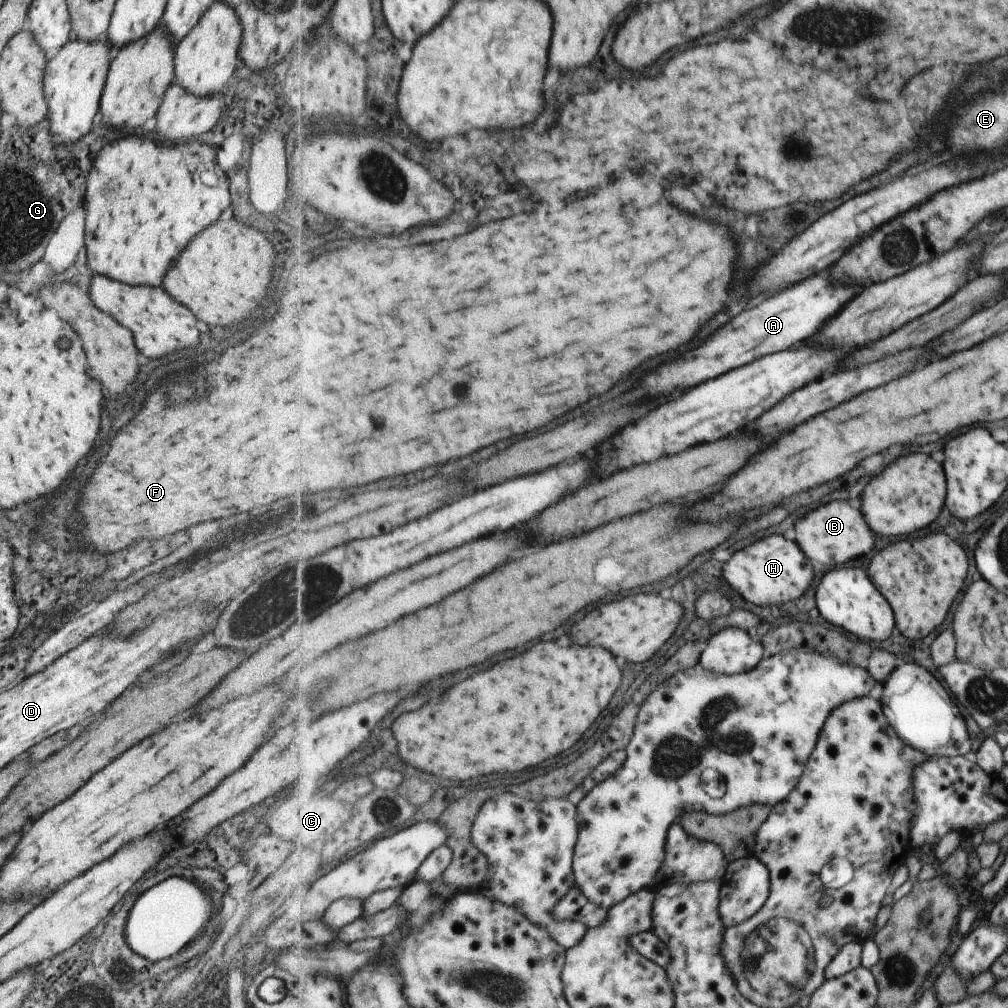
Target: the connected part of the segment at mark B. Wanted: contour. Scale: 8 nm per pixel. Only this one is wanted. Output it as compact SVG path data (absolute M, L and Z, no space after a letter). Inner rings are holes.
M835 500L831 504L825 504L817 510L813 510L809 516L801 518L797 522L797 542L803 552L813 562L819 562L823 566L836 566L836 564L847 564L855 558L867 556L875 548L875 534L869 528L865 516L861 510L853 508L845 500Z

